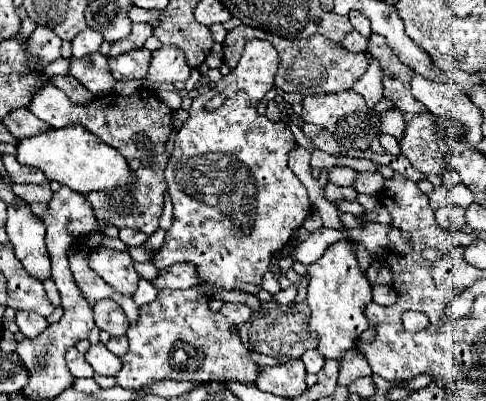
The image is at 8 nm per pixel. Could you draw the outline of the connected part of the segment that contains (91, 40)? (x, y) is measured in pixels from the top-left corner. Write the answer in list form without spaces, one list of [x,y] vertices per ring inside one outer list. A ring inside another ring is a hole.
[[[89,27],[83,29],[79,35],[75,35],[75,39],[71,41],[73,45],[73,57],[79,59],[83,55],[89,55],[89,53],[95,53],[99,51],[99,45],[103,43],[103,35],[99,35],[99,31],[91,31]]]

